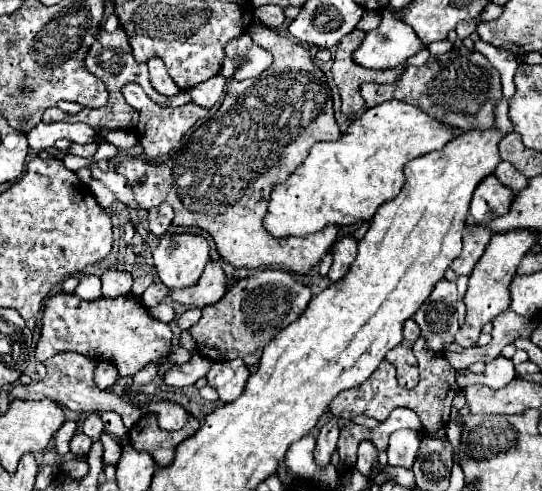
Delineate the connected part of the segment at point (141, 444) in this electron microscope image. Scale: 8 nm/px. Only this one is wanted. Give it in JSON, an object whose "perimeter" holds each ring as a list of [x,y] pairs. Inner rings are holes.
{"perimeter":[[[144,415],[136,427],[128,431],[130,445],[138,451],[148,451],[158,467],[166,467],[174,459],[174,449],[180,441],[188,439],[198,431],[200,423],[196,417],[190,415],[188,423],[180,431],[162,431],[158,427],[156,415]]]}

